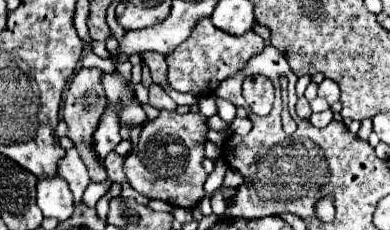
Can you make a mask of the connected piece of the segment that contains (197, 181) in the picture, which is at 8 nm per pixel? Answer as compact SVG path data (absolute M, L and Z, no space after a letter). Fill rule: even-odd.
M160 112L160 116L156 120L150 120L148 126L142 128L142 134L140 134L140 140L138 144L134 146L132 154L124 158L124 172L126 172L126 178L128 178L128 184L150 196L150 198L156 198L156 200L164 200L172 206L180 206L180 208L194 208L202 198L204 198L204 182L208 178L208 174L204 172L202 168L202 160L204 160L204 144L208 142L206 138L206 132L208 132L208 118L202 116L202 114L184 114L180 116L178 112ZM166 134L166 136L172 136L168 140L162 140L160 136Z

